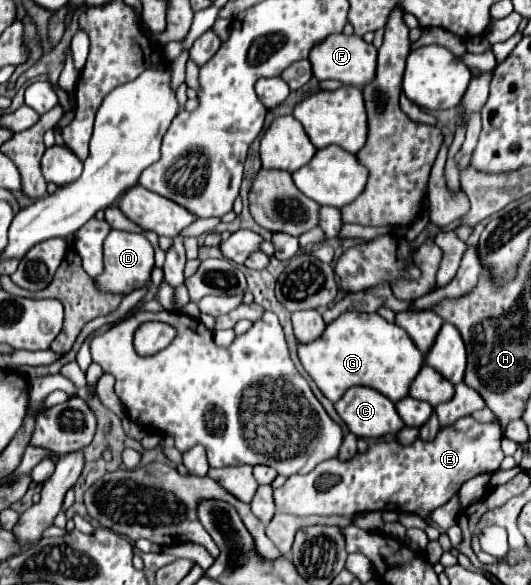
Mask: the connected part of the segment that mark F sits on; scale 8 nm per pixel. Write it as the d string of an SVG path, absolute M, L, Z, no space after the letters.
M344 33L330 35L328 39L324 39L324 43L318 43L316 47L312 47L308 59L312 63L312 71L318 81L338 79L344 85L362 87L370 83L376 75L376 47L372 43L366 43L358 35L344 35Z

